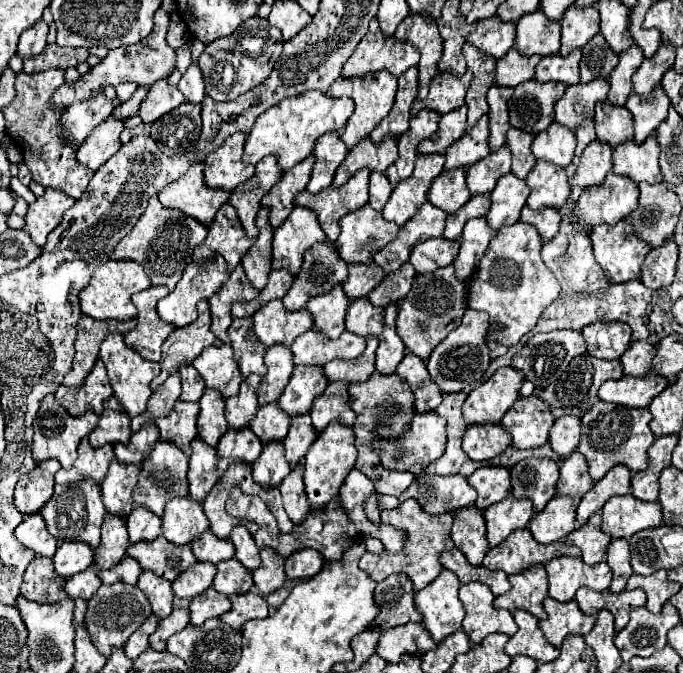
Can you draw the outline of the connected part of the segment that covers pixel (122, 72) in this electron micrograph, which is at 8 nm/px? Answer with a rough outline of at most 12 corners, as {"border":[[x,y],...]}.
{"border":[[154,14],[150,36],[110,54],[54,92],[68,108],[104,86],[150,88],[176,68],[166,44],[170,14]]}

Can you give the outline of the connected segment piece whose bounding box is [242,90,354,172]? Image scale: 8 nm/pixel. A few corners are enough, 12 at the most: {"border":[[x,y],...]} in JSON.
{"border":[[316,90],[256,118],[244,166],[274,154],[282,172],[342,130],[354,104]]}

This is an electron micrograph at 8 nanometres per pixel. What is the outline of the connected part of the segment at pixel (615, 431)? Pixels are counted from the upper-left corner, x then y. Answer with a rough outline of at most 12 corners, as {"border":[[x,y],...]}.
{"border":[[596,402],[578,452],[598,482],[618,464],[646,468],[652,414]]}

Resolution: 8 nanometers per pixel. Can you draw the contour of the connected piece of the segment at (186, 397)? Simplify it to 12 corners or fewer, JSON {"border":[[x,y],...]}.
{"border":[[194,366],[180,368],[180,400],[198,402],[204,382]]}

